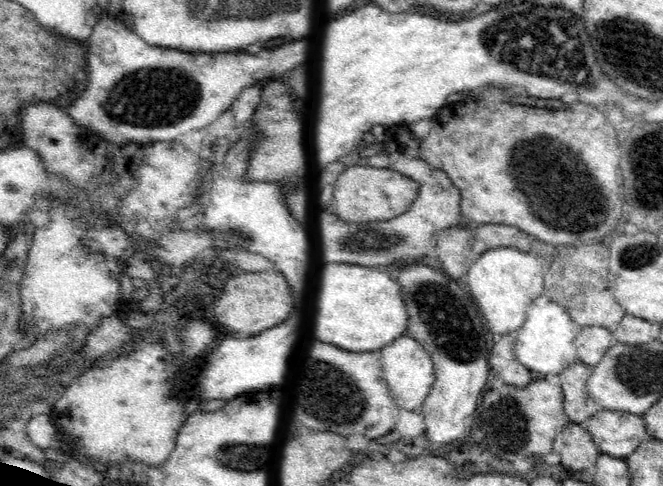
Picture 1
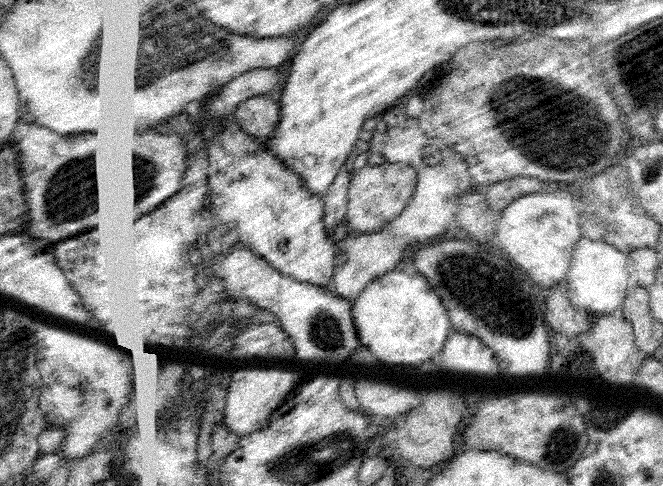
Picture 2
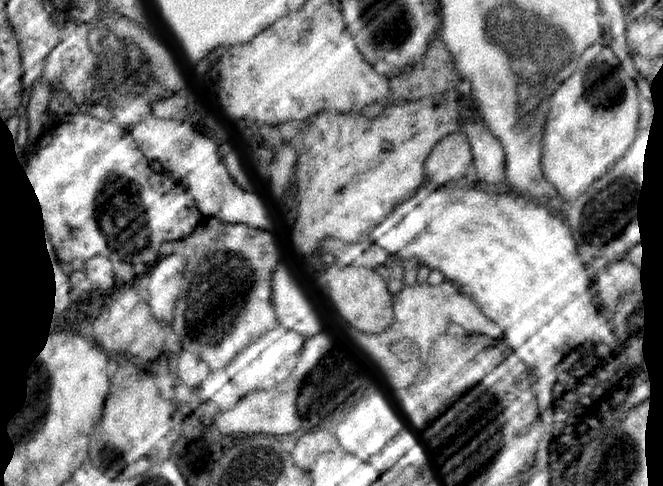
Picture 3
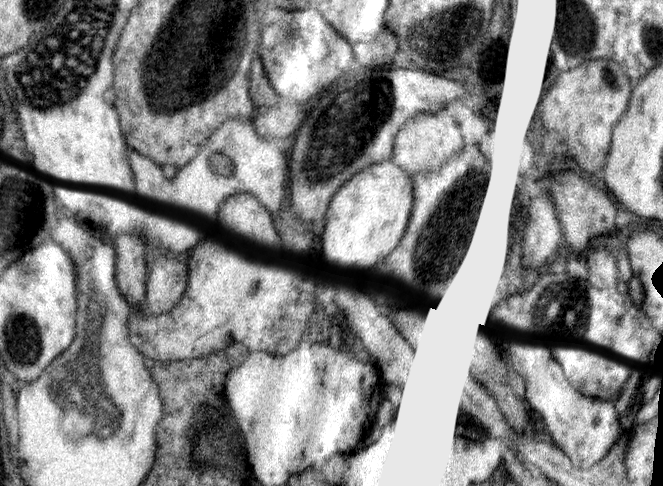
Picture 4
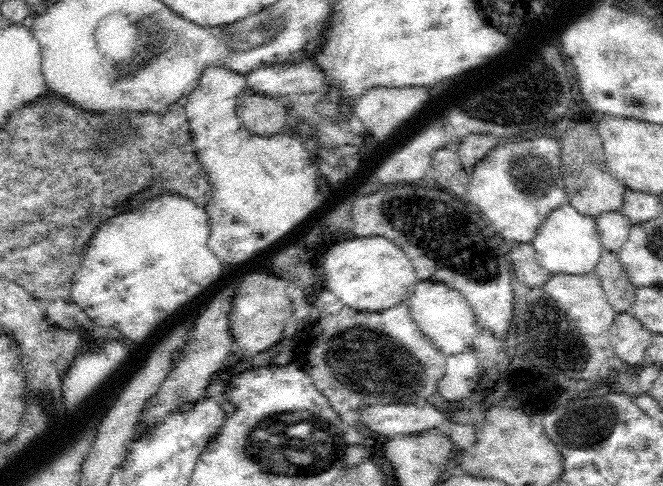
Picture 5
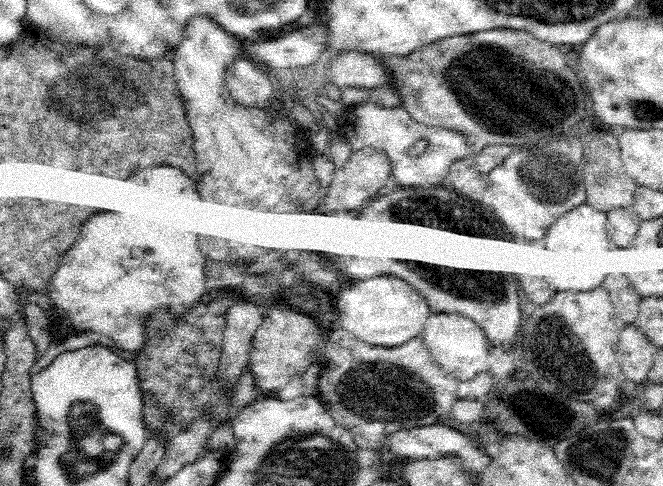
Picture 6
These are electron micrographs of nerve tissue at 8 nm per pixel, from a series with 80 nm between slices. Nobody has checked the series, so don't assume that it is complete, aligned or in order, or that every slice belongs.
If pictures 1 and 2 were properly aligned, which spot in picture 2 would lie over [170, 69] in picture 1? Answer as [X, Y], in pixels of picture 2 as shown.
[89, 156]

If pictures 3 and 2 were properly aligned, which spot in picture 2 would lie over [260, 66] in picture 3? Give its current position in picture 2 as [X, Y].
[148, 309]

